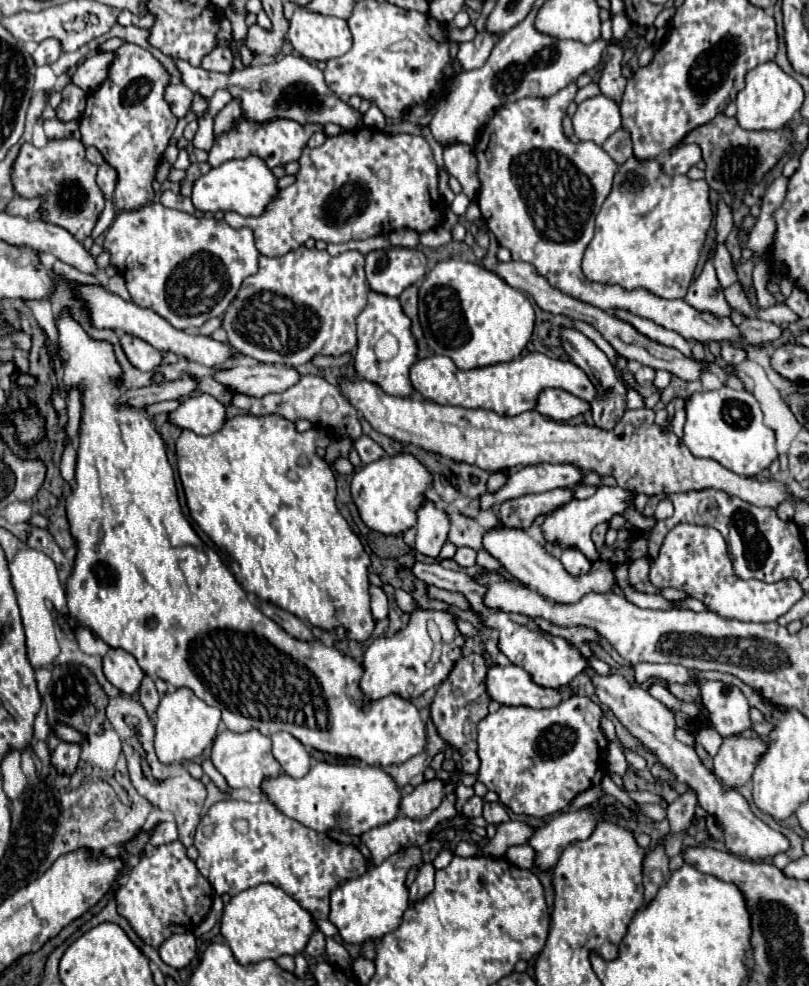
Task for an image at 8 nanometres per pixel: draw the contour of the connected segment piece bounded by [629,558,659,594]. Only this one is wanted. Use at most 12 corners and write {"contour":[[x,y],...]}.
{"contour":[[647,558],[635,560],[629,566],[629,580],[643,592],[659,594],[647,580]]}

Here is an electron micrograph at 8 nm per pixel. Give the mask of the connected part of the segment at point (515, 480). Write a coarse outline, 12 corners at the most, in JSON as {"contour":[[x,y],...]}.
{"contour":[[535,464],[511,474],[481,510],[531,492],[573,488],[583,472],[571,464]]}

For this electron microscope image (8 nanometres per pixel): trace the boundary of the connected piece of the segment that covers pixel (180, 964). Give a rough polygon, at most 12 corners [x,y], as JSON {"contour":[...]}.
{"contour":[[175,934],[159,946],[159,956],[183,970],[197,956],[196,937]]}

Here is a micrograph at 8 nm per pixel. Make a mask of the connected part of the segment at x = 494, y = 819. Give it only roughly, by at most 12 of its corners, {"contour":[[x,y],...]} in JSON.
{"contour":[[499,802],[485,804],[483,818],[499,826],[509,820],[507,810]]}

